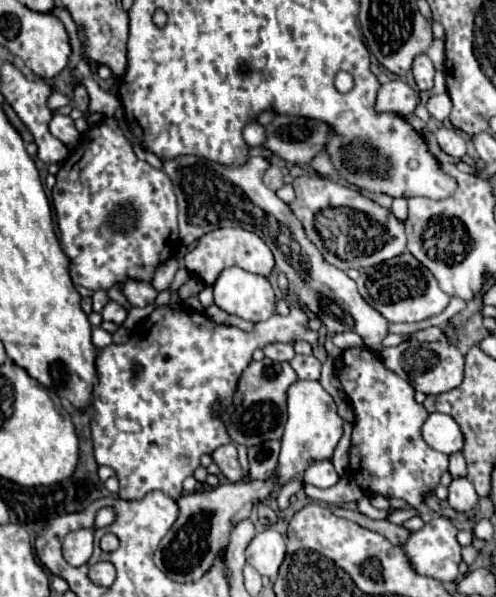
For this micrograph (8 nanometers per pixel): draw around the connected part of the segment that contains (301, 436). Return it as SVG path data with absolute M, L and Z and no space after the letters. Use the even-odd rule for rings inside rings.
M297 379L287 389L287 423L281 439L279 465L275 469L277 483L283 485L291 481L295 475L301 475L311 461L331 459L339 439L343 435L343 421L337 415L337 407L333 397L321 387L319 381L303 381Z

